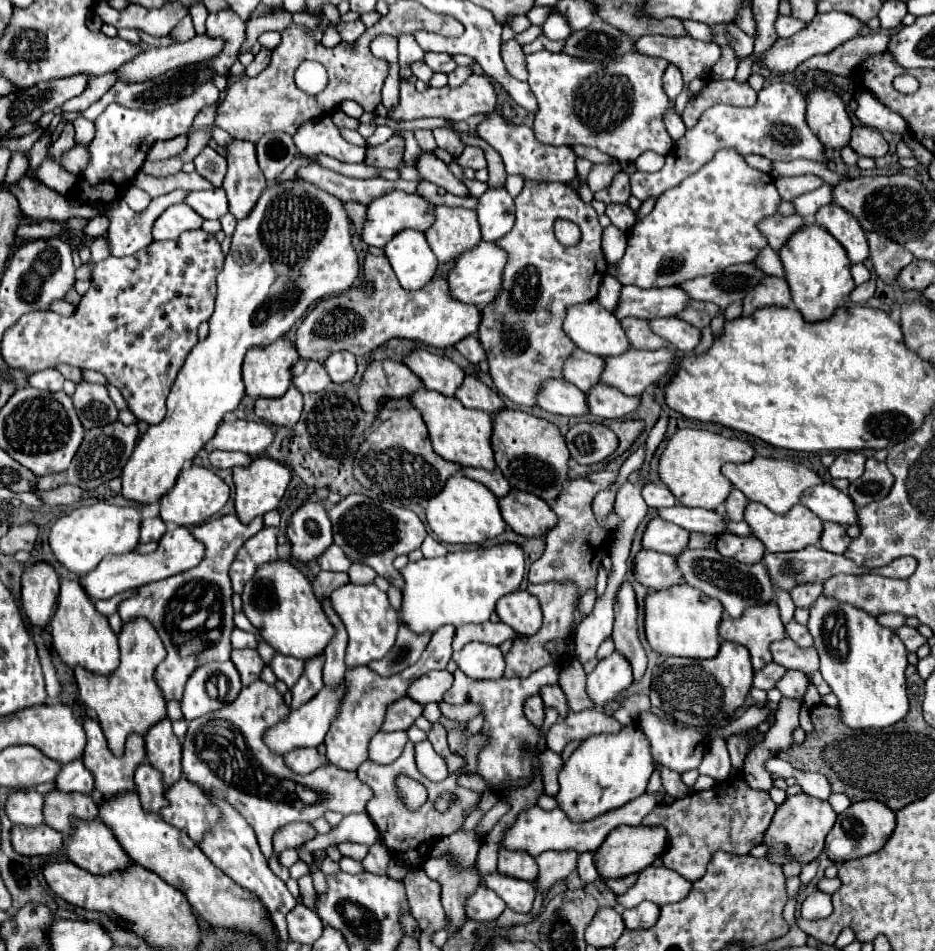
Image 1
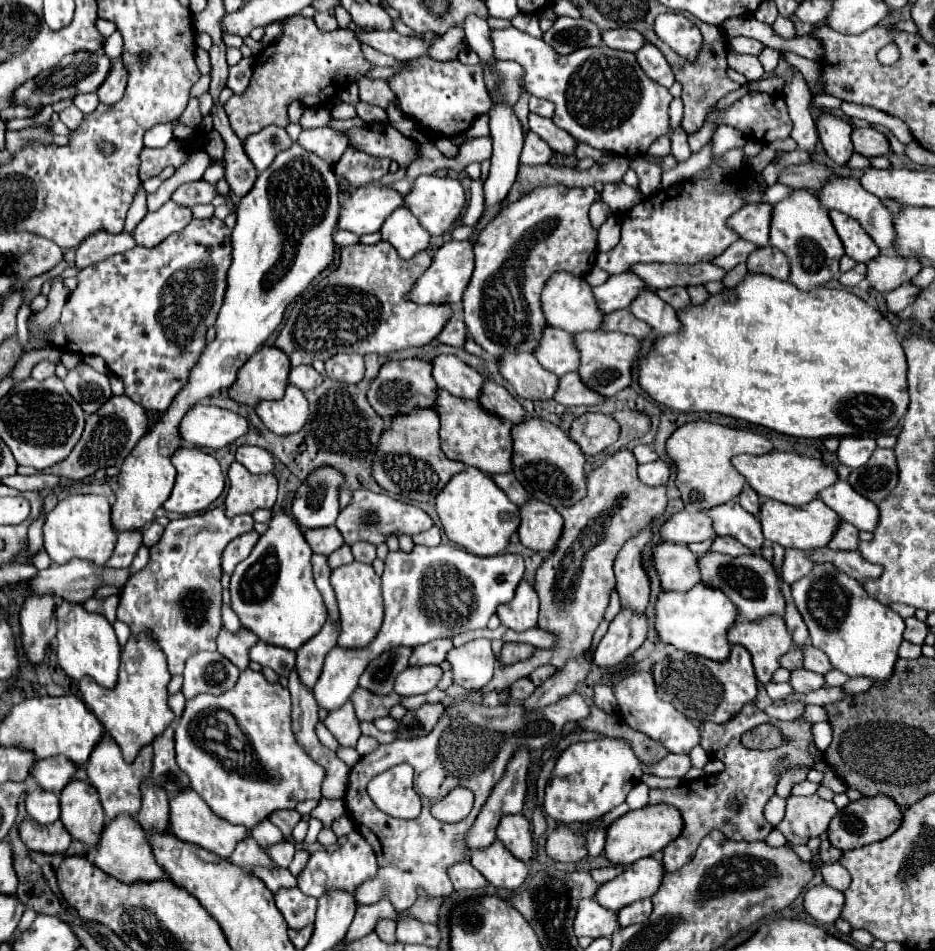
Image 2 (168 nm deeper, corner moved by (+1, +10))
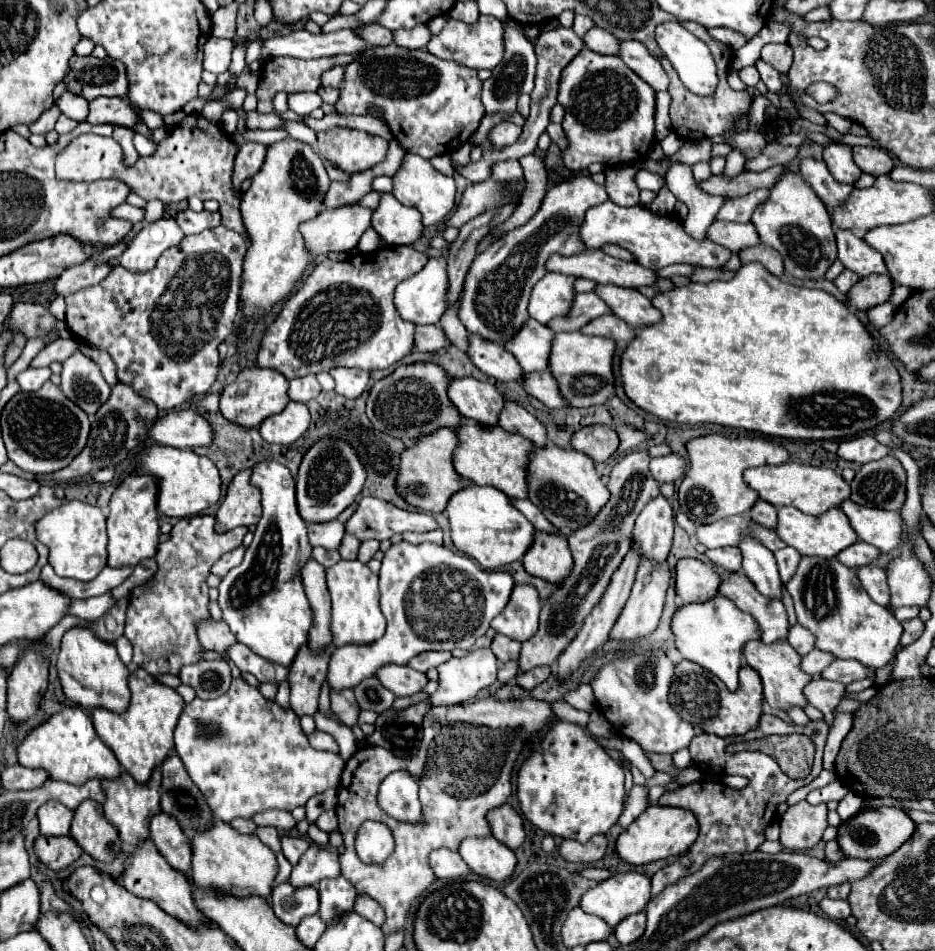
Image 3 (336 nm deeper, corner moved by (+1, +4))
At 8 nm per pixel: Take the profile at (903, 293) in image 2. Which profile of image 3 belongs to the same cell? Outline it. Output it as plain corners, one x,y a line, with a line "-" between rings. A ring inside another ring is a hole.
891,302
879,304
877,308
871,308
871,310
869,310
869,320
873,322
873,326
881,328
881,326
885,326
885,324
895,316
895,310
897,310
897,306
891,304

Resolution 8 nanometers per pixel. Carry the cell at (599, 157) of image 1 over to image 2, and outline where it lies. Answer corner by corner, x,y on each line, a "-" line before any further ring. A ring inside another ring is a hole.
529,112
529,126
535,134
539,134
553,150
561,152
561,154
573,154
575,148
575,138
569,136
565,130
557,128
551,120
541,118
537,114

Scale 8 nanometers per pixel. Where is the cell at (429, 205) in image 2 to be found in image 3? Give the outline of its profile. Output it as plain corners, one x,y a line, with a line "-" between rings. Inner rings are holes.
405,154
401,168
393,176
393,192
391,192
401,204
413,206
423,214
425,226
435,226
447,218
447,214
455,208
455,180
449,176
443,176
437,172
429,160
417,156
417,154

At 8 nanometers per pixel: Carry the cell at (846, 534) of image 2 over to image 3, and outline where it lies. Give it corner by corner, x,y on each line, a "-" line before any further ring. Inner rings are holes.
857,542
853,546
847,546
845,550
841,550
837,554
837,560
849,568
859,568
859,566
865,566
865,564
873,564
873,560
879,556
879,550
871,544
865,544
865,542

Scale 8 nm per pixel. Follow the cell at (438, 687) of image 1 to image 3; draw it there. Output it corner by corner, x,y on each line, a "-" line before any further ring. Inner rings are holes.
387,664
385,668
381,668
377,672
377,678
395,696
413,696
425,688
425,682
429,682
423,672
417,672
409,666
397,666
397,664

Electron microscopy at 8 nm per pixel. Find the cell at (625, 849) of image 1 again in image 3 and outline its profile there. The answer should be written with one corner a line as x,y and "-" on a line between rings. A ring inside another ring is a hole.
649,806
637,820
633,820
633,824
627,830
619,834
615,852
623,862
641,866
641,864
683,854
695,842
697,834
699,834
699,824
689,810
669,808
669,806

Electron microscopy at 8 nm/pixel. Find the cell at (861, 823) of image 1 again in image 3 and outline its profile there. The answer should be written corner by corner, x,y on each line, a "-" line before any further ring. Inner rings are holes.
867,808
855,814
851,820
845,820
837,830
837,844
841,852
849,858
861,860
881,860
893,854
915,830
915,822
899,808

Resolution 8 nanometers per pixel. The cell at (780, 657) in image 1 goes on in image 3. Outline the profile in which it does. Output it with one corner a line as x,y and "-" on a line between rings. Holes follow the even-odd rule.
833,660
833,662
821,672
821,678
849,684
849,682
853,682
853,680
861,680
861,678
867,678
867,676
871,676
871,674
873,674
873,670
867,670
867,668
861,666
859,662
853,662
853,660

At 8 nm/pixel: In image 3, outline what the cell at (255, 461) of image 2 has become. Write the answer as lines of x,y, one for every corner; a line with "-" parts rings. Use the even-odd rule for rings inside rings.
265,460
253,466
251,482
263,494
263,516
255,528
255,538
247,548
243,562
237,568
229,570
229,574
219,584
219,606
223,610
223,620
241,644
247,644
255,654
271,662
291,666
299,648
307,642
313,624
313,608
301,586
301,566
305,566
305,562
309,562
311,558
311,544
307,540
307,526
297,512
295,480
291,472
279,462

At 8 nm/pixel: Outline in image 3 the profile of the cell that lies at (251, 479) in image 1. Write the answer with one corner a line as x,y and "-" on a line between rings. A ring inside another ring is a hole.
251,470
239,472
225,494
215,516
215,530
227,532
237,526
253,526
261,518
261,492
249,484

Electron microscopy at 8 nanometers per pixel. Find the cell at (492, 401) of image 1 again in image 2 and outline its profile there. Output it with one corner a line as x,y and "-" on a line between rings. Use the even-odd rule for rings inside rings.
491,380
485,382
485,388
483,388
481,398
479,398
479,404
487,412
491,412
495,416
501,416
501,418
513,422
515,426
521,424
527,418
527,410
503,386
499,386
499,384
491,382

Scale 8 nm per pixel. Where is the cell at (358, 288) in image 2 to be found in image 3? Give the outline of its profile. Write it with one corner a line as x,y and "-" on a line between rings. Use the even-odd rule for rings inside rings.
385,246
369,254
357,254
349,260
333,262
325,258
315,266
311,276
301,284
301,288
283,304
279,318
265,332
261,348
257,354
257,366
275,368
287,380
301,378
307,374
317,374
321,370
331,370
337,366
355,366
361,370
389,368
413,352
415,324
401,320
393,304
395,286
427,264
427,256
409,246

